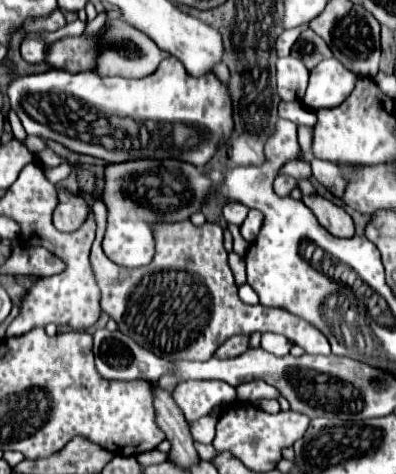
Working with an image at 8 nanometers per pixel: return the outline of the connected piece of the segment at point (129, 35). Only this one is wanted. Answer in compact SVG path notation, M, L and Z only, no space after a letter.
M108 20L102 30L100 30L100 40L98 40L98 58L94 70L98 74L108 74L108 76L124 76L124 78L142 78L152 74L158 64L166 58L168 54L160 50L146 34L134 30L124 20Z

